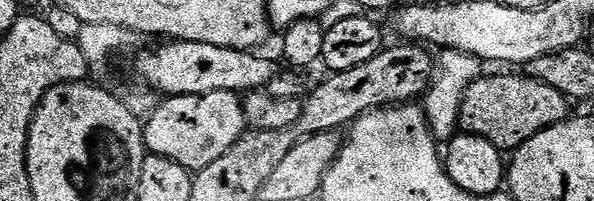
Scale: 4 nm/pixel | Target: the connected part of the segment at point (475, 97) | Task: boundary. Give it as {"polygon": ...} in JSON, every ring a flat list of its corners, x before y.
{"polygon":[[489,76,478,77,464,94,462,103,462,119,460,128,463,133,479,136,492,146,503,150,513,150,528,142,545,128,551,128,571,115,571,101,566,99,560,90,552,90,552,86,544,86,539,80,530,76]]}

